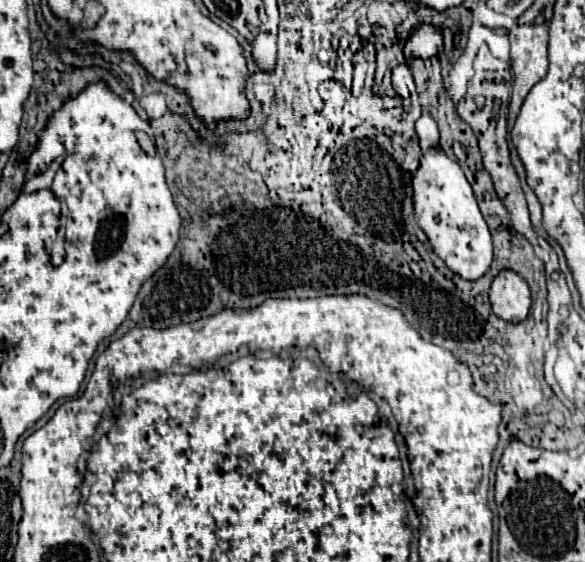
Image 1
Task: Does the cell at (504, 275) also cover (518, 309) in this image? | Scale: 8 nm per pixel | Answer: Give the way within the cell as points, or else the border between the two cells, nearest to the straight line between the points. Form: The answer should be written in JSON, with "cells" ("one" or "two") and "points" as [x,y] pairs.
{"cells":"one","points":[[509,290]]}

